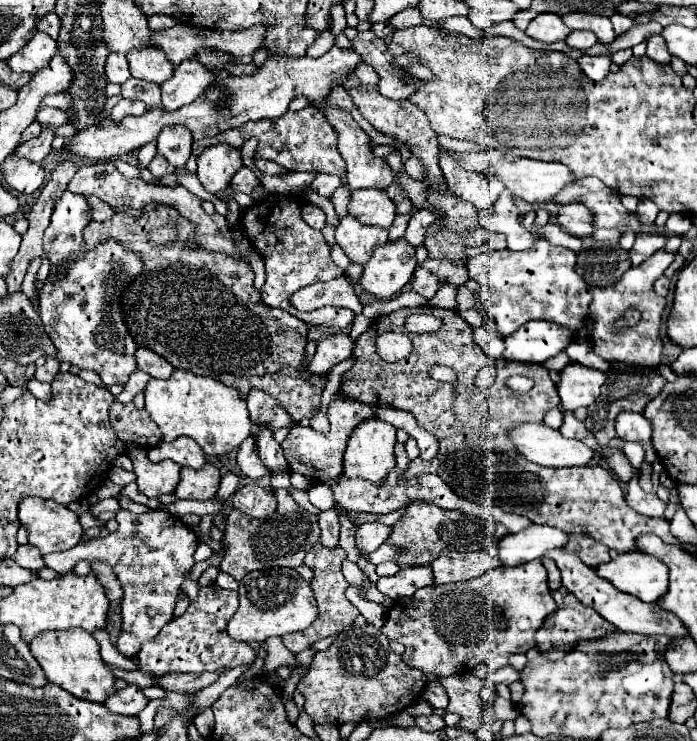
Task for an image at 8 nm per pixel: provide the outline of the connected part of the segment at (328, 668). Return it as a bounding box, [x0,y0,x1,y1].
[298,625,424,725]

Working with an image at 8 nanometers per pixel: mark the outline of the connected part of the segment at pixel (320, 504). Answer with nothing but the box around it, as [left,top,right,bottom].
[308,483,334,511]

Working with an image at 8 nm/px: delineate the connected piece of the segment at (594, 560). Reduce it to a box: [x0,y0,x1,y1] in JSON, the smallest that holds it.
[566,535,610,569]

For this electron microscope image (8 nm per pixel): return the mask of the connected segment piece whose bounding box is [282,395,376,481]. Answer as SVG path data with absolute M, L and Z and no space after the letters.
M336 395L328 409L328 421L330 421L328 433L316 433L312 427L296 427L282 441L282 447L290 461L290 471L298 471L306 475L310 481L328 481L332 477L338 477L342 473L342 457L352 431L362 421L372 419L374 413L376 413L376 407L366 407L364 403L346 403L346 399L338 399Z

